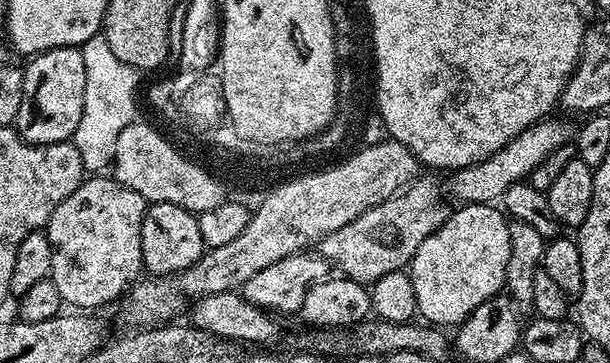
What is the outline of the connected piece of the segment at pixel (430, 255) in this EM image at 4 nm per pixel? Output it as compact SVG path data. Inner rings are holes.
M464 204L456 209L449 213L442 228L422 240L410 263L419 317L437 328L459 327L478 304L501 293L506 260L510 260L509 219L495 205Z

